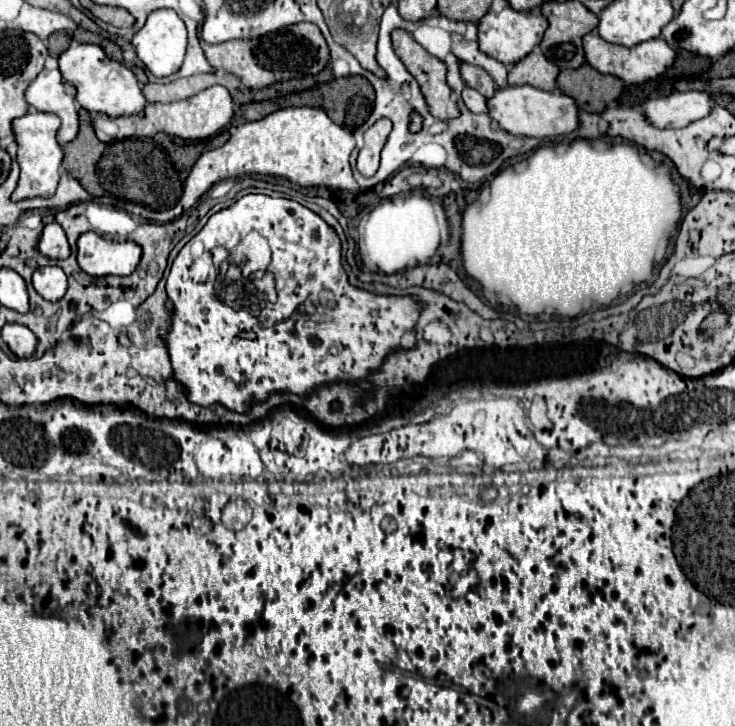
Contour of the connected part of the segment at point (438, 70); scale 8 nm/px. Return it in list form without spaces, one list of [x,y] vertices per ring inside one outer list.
[[[401,28],[393,30],[393,32],[391,32],[391,40],[393,40],[393,50],[395,50],[397,58],[399,58],[399,60],[403,62],[403,66],[409,70],[409,74],[417,80],[417,84],[419,84],[419,88],[421,88],[421,94],[423,94],[425,100],[427,100],[429,112],[431,112],[435,118],[439,118],[439,120],[449,120],[449,118],[459,116],[457,104],[455,104],[455,100],[453,100],[453,96],[451,96],[451,88],[449,88],[447,82],[445,82],[445,74],[447,74],[445,64],[443,64],[439,58],[431,56],[423,46],[419,46],[407,30],[401,30]]]

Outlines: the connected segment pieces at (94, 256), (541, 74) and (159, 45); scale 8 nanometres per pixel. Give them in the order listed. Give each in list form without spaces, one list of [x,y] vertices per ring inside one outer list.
[[[85,232],[77,242],[77,260],[91,276],[129,276],[141,260],[141,246],[129,240],[111,242],[95,232]]]
[[[539,48],[529,52],[521,62],[513,64],[509,70],[509,84],[529,84],[533,88],[553,92],[555,90],[555,80],[557,80],[557,66],[551,64]]]
[[[155,10],[147,16],[143,28],[139,28],[133,36],[133,46],[137,50],[139,60],[147,66],[151,74],[157,78],[171,76],[179,70],[183,58],[185,58],[185,48],[187,48],[187,28],[179,14],[175,10]]]

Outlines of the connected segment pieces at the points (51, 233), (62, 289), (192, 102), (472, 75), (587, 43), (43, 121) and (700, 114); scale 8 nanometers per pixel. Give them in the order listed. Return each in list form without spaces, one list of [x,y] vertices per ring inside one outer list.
[[[51,222],[45,226],[45,230],[39,238],[39,250],[41,250],[41,254],[45,254],[47,258],[53,258],[53,260],[71,256],[71,246],[69,246],[67,234],[61,228],[61,224]]]
[[[59,266],[37,268],[33,274],[35,290],[49,302],[59,302],[67,292],[67,274]]]
[[[211,86],[187,100],[179,102],[157,102],[147,104],[143,116],[119,116],[109,118],[105,114],[97,114],[93,118],[95,134],[101,142],[113,142],[123,140],[129,136],[155,136],[157,132],[173,134],[183,140],[207,140],[215,136],[221,128],[225,128],[233,118],[233,100],[225,86]]]
[[[459,62],[459,72],[461,72],[463,82],[469,88],[475,88],[483,96],[489,96],[489,92],[493,92],[495,82],[493,82],[493,78],[481,66],[473,66],[473,64],[467,64],[467,62]]]
[[[589,32],[587,36],[583,36],[583,48],[585,48],[585,58],[587,62],[601,74],[613,74],[619,80],[627,82],[627,84],[641,84],[647,82],[659,74],[663,74],[675,60],[675,52],[669,48],[669,44],[665,44],[665,40],[661,38],[651,38],[645,40],[633,48],[625,48],[621,44],[611,44],[605,42],[597,32]]]
[[[29,110],[25,116],[15,118],[11,122],[15,142],[17,142],[17,164],[21,168],[19,182],[11,194],[11,200],[17,202],[17,200],[25,200],[25,198],[35,198],[35,196],[49,198],[57,190],[59,168],[61,168],[61,160],[63,160],[63,150],[55,140],[59,124],[61,122],[57,120],[57,116],[47,114],[47,112],[37,112],[37,110]]]
[[[697,90],[675,91],[669,95],[659,93],[643,102],[647,122],[657,128],[683,128],[699,118],[705,118],[711,108],[711,96]]]

